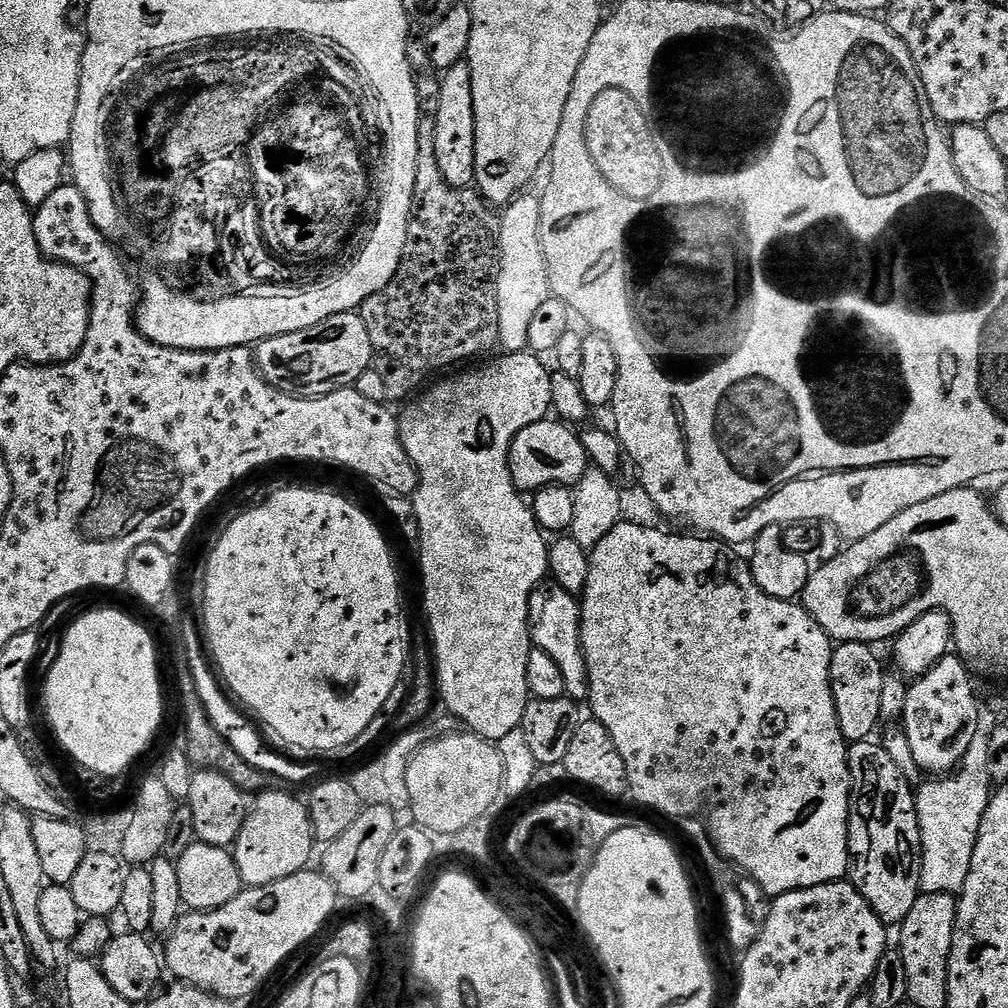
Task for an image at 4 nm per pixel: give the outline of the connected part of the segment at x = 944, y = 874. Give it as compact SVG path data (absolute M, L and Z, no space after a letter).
M977 734L955 771L939 778L925 779L919 785L916 792L916 813L922 842L921 893L958 894L966 886L966 874L970 874L974 846L978 842L978 826L982 826L982 814L986 814L986 806L994 791L994 783L987 770L987 750L987 735Z

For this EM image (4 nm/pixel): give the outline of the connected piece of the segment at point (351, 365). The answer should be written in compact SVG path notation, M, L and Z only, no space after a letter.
M359 311L334 314L334 318L326 318L326 322L318 322L318 326L310 326L294 334L282 334L269 340L262 340L255 345L254 355L260 375L271 388L277 388L279 392L286 392L290 396L305 398L325 396L331 392L337 392L340 388L355 385L356 379L374 364L370 334L366 330L366 322L361 318Z

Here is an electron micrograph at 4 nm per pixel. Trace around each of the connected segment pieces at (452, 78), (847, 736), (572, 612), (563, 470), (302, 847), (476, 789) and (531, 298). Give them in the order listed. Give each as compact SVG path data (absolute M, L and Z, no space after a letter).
M461 62L443 69L440 76L440 109L436 119L434 150L438 168L446 182L455 188L473 187L476 178L474 156L474 90L467 63Z
M853 640L835 645L830 666L832 697L838 714L838 726L844 739L849 742L867 740L876 727L882 724L882 686L884 685L885 665L880 665L876 657L877 649L871 644L859 644Z
M540 584L530 594L528 634L533 645L550 654L551 660L562 670L562 679L566 682L564 695L570 700L584 702L588 699L588 671L580 633L580 605L581 601L559 584Z
M545 418L526 426L512 439L510 454L508 455L508 469L512 475L512 481L521 493L535 494L540 488L545 488L551 484L575 486L590 467L588 455L582 446L579 435L575 431L572 433L568 428L571 427L559 419Z
M269 790L255 797L248 813L248 823L242 826L234 845L234 855L238 874L247 887L257 888L270 882L278 882L282 878L290 878L290 874L298 874L309 867L308 859L312 856L312 816L308 808L300 800L295 800L285 790Z
M457 730L433 739L410 762L406 786L412 799L410 812L416 815L413 816L415 823L431 825L433 808L437 822L457 833L485 815L496 799L501 799L504 763L499 747L493 741L483 740L475 732L467 730Z
M521 194L503 209L498 220L498 271L496 301L498 302L498 341L505 353L522 352L528 348L530 322L538 306L552 295L552 283L542 254L540 241L540 196Z

